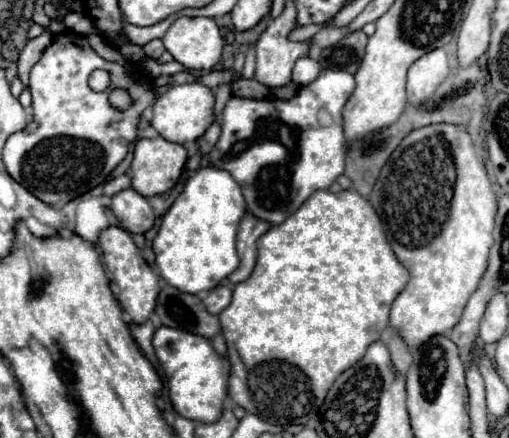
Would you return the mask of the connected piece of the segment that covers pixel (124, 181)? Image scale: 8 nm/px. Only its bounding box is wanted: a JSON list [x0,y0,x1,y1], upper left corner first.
[104,173,132,197]

